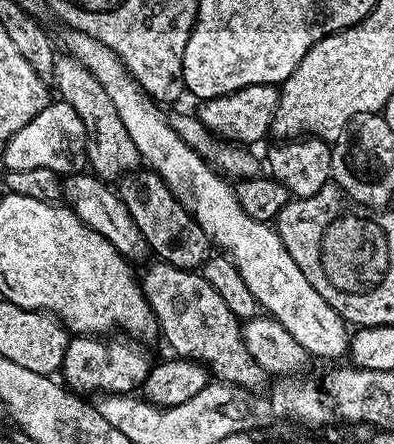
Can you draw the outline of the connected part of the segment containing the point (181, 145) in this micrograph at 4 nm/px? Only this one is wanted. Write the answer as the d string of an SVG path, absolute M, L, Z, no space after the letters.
M69 30L66 35L68 53L85 65L99 84L103 84L132 143L138 149L140 161L169 185L169 189L201 225L210 243L239 264L239 276L243 276L247 288L251 288L258 305L283 324L312 357L344 357L351 341L348 325L315 291L307 276L291 259L276 229L270 223L253 220L243 210L243 204L236 199L234 187L180 139L166 113L160 111L162 109L158 103L134 80L133 73L122 64L119 56L115 56L102 42L78 30Z

